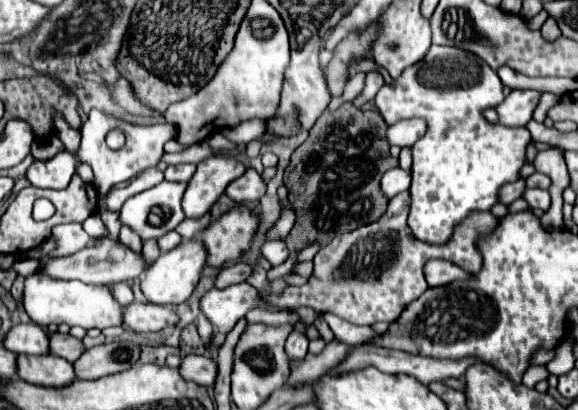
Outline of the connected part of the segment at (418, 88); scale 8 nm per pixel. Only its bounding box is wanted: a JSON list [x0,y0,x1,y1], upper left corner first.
[376,46,530,244]

